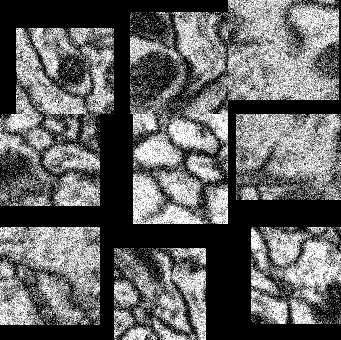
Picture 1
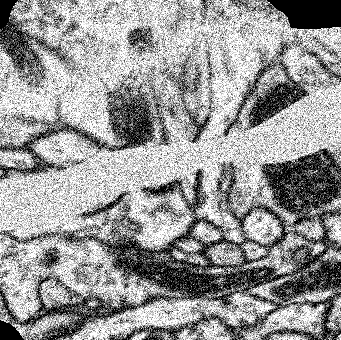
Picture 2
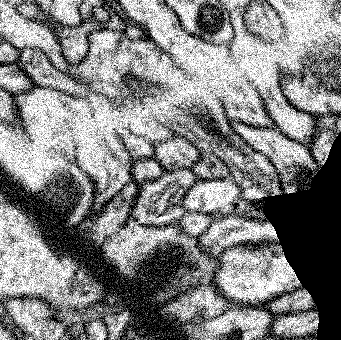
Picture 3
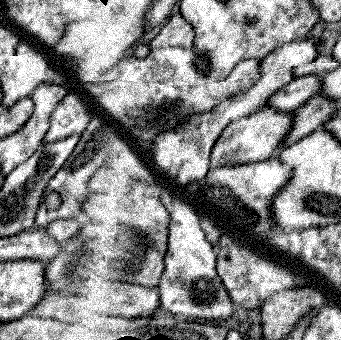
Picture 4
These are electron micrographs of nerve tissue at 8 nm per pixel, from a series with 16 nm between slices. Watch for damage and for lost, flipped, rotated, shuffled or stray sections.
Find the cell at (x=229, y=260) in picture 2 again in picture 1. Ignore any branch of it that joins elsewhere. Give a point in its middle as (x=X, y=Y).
(x=121, y=293)

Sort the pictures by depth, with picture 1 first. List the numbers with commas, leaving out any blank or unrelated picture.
1, 3, 4, 2

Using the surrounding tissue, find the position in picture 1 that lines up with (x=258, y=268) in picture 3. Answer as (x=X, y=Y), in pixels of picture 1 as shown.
(x=92, y=198)

